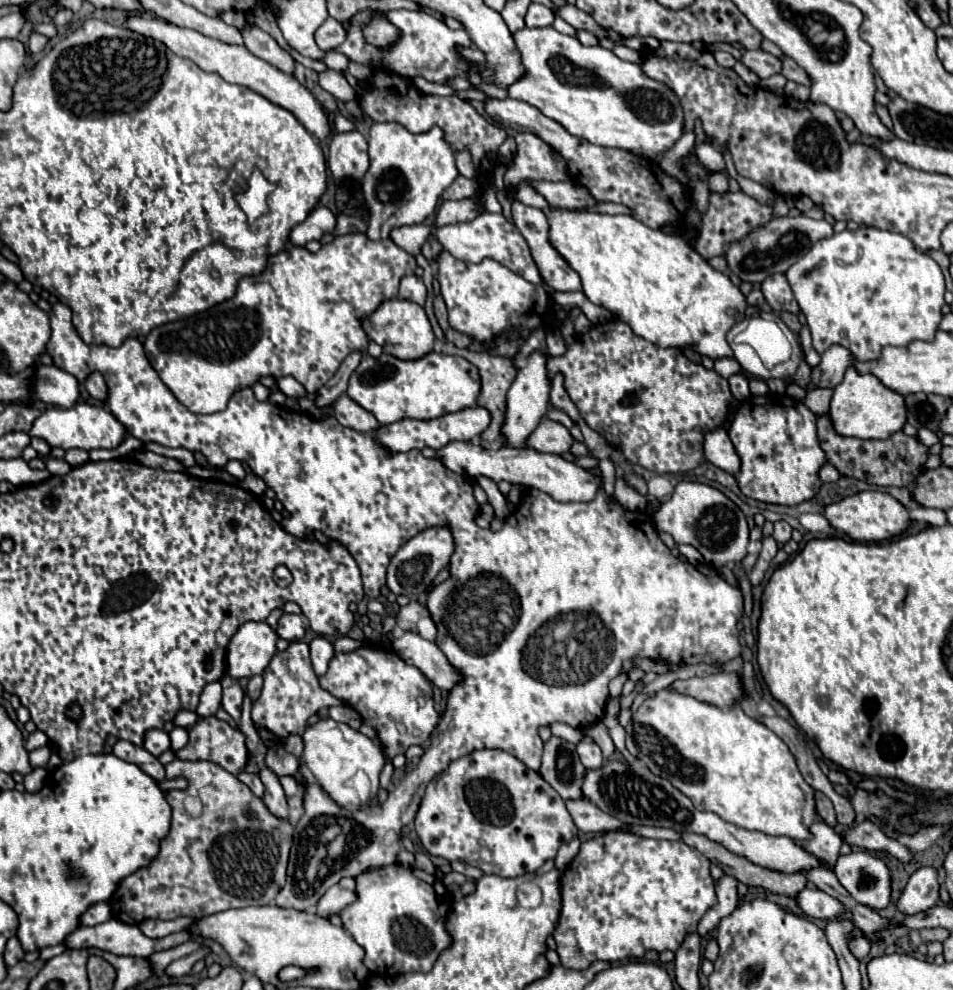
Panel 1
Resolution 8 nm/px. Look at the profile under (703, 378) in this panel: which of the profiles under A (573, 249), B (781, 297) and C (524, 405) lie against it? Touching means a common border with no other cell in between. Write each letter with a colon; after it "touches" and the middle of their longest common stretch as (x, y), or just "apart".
A: touches (642, 336)
B: apart
C: touches (546, 371)

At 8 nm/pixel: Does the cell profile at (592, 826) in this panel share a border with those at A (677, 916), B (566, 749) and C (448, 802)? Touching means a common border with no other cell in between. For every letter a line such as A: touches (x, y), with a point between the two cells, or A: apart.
A: touches (613, 831)
B: touches (575, 799)
C: touches (571, 816)

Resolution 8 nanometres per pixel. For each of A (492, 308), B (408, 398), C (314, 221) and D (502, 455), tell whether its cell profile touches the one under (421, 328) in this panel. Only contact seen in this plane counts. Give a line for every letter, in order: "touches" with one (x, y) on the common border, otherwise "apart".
A: apart
B: touches (406, 359)
C: apart
D: apart

